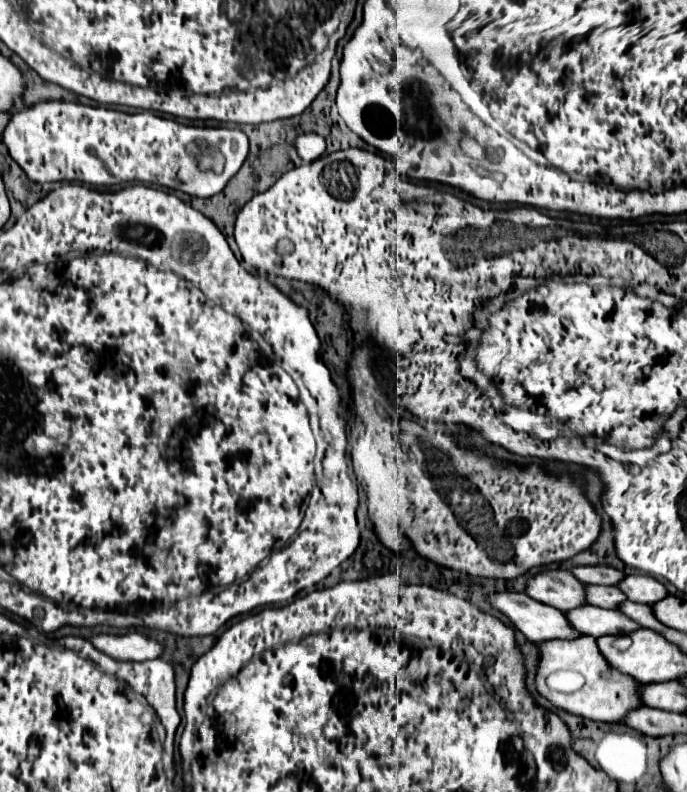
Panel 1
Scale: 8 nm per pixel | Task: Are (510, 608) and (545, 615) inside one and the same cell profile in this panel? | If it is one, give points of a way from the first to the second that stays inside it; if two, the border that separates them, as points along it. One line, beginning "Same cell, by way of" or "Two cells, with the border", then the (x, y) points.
Same cell, by way of (527, 614)

